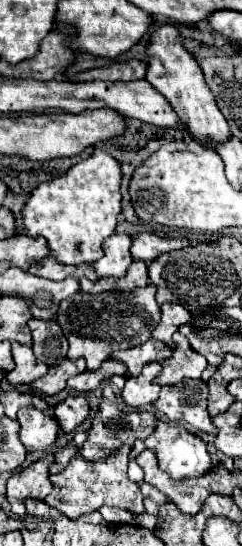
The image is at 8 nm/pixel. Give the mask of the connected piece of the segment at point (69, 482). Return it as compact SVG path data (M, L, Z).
M122 445L104 461L86 461L84 457L76 455L70 459L68 467L56 475L50 475L52 493L44 499L50 507L64 513L68 519L78 519L88 511L98 511L102 505L114 505L132 513L144 513L142 493L134 481L128 479L128 453L130 447Z

